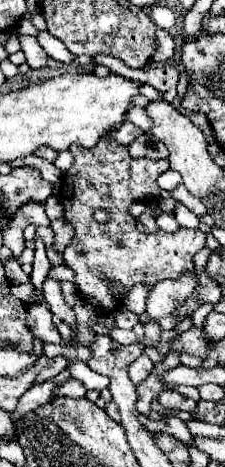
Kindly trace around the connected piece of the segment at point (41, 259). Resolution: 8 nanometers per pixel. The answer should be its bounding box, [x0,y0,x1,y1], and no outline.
[31,236,52,295]

